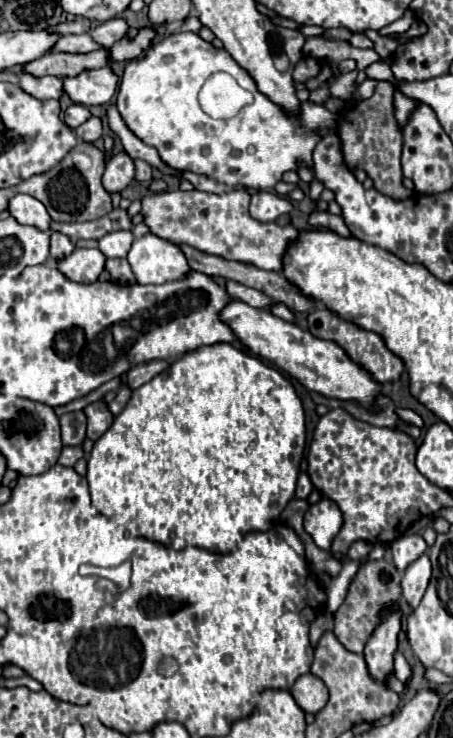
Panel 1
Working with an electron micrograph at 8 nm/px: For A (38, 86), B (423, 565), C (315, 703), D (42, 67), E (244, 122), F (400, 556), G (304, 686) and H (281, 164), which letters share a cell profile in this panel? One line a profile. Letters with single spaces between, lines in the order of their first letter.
A
B
C G
D
E H
F

